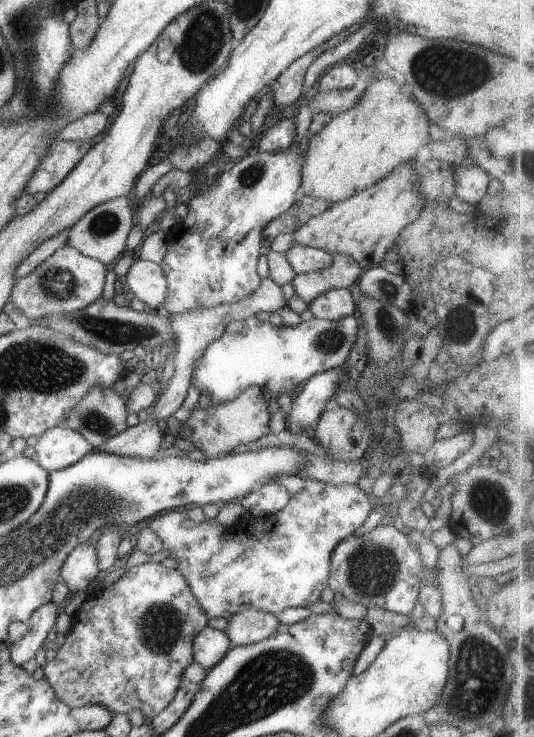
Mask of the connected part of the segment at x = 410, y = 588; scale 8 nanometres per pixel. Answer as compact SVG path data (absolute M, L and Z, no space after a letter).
M398 521L392 525L378 525L362 535L345 538L331 554L328 586L343 598L359 600L364 606L380 606L400 614L409 614L420 600L419 591L423 558L418 545L403 534Z

